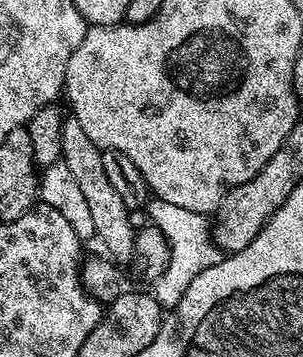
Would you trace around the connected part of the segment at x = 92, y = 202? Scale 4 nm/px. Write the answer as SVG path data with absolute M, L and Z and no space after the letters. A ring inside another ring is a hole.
M66 116L63 125L63 145L61 146L61 161L69 169L73 179L77 181L85 202L89 208L89 214L93 220L93 227L98 241L100 240L110 258L119 265L130 264L133 260L134 241L137 229L132 225L131 209L123 202L118 191L108 180L104 170L102 148L99 148L91 137L83 130L77 118Z

